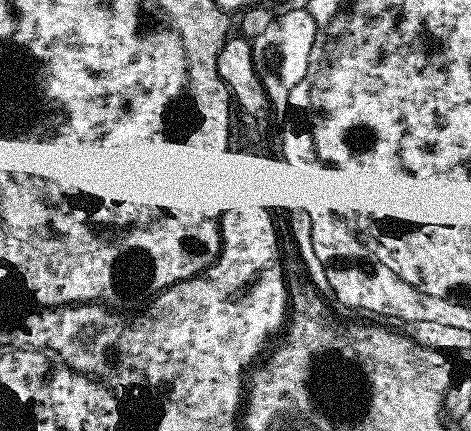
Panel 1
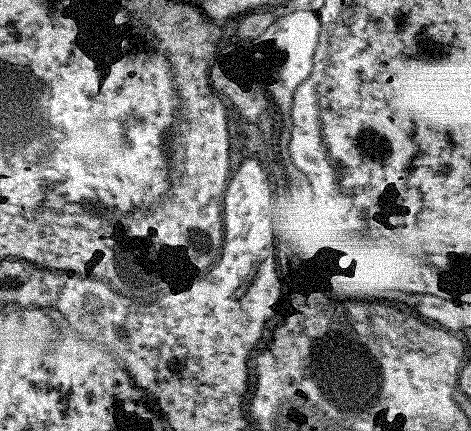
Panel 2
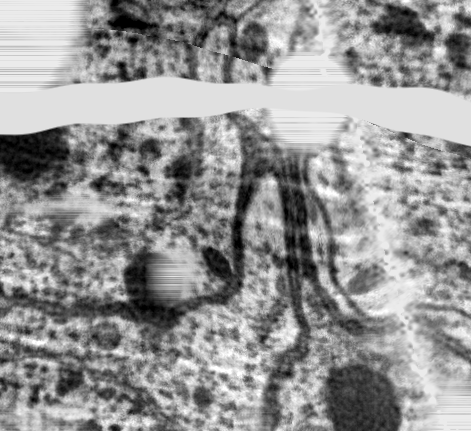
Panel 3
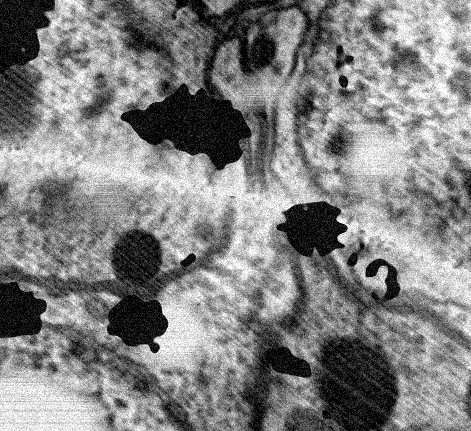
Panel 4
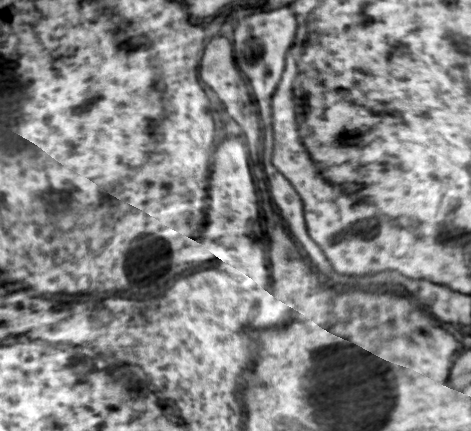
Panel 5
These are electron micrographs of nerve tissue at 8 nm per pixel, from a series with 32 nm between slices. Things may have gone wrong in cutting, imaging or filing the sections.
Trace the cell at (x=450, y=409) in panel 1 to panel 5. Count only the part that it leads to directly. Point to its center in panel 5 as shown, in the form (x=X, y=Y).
(x=466, y=368)

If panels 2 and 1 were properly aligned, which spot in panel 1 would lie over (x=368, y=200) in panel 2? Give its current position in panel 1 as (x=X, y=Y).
(x=361, y=223)

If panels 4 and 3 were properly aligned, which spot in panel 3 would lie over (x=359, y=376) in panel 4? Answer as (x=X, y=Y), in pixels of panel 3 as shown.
(x=365, y=398)

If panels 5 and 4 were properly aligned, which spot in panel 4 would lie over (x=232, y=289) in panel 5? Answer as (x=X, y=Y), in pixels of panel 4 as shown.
(x=226, y=285)

